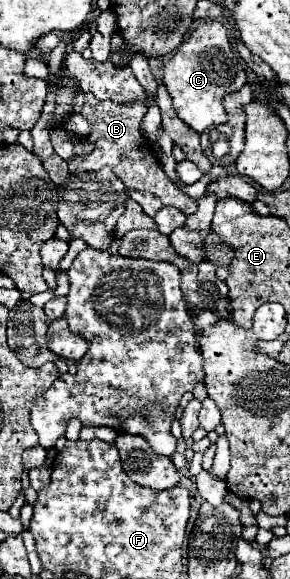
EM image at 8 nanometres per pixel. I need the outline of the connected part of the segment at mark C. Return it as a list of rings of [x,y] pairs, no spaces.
[[[206,21],[188,35],[188,39],[164,65],[162,81],[172,97],[178,117],[196,133],[202,133],[212,125],[226,123],[222,97],[230,91],[238,91],[246,83],[246,67],[238,53],[234,53],[226,27],[220,21]]]

